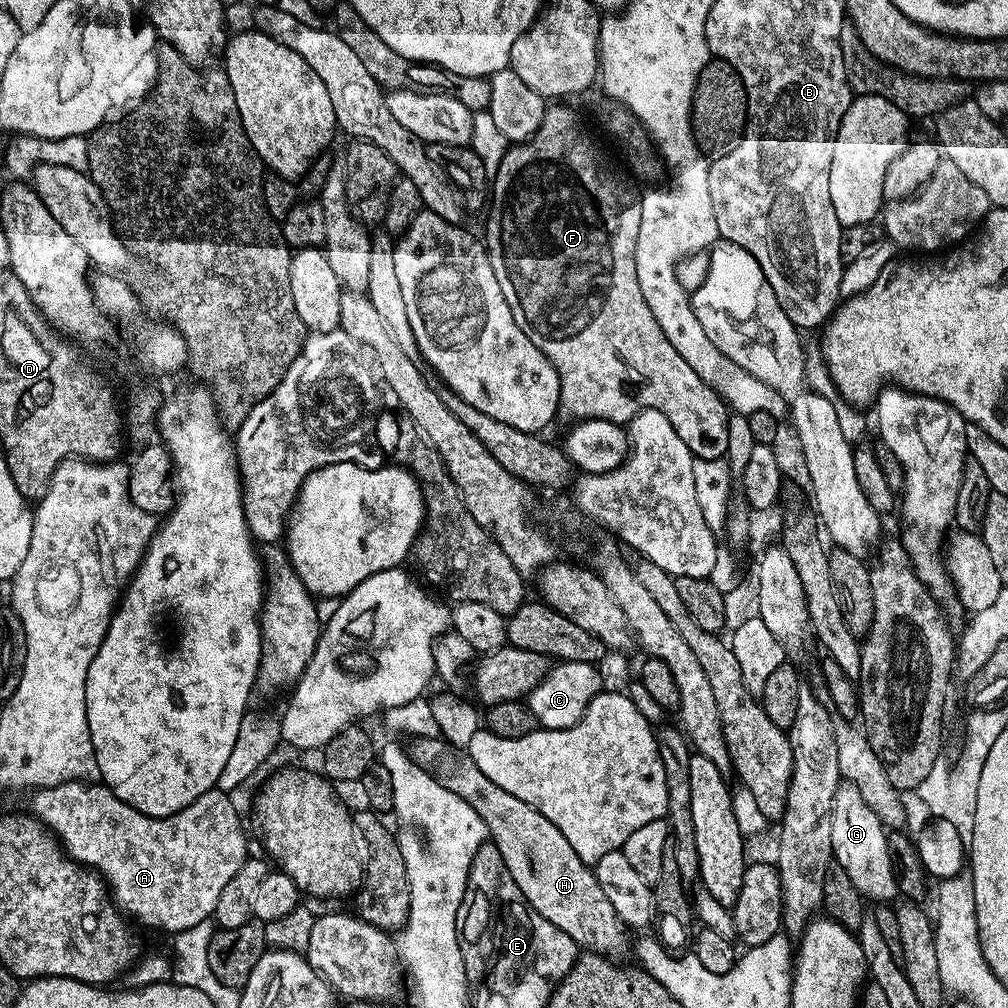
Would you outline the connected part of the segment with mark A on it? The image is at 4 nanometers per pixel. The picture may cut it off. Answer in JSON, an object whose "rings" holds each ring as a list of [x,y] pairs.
{"rings":[[[71,780],[53,788],[35,789],[31,796],[31,815],[52,829],[64,851],[76,863],[104,877],[117,909],[125,917],[136,916],[138,923],[148,928],[161,928],[169,934],[190,930],[190,926],[198,926],[198,922],[209,919],[218,906],[218,894],[222,894],[226,882],[238,874],[250,856],[240,816],[232,805],[233,797],[219,790],[202,794],[172,816],[142,814],[100,782]]]}

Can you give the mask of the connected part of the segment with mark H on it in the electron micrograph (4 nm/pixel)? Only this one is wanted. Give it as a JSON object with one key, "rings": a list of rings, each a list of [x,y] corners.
{"rings":[[[435,736],[415,737],[408,746],[408,753],[411,760],[418,765],[429,776],[458,798],[474,807],[475,813],[484,821],[487,826],[489,839],[502,856],[510,876],[514,879],[514,884],[518,890],[522,891],[522,896],[526,898],[528,907],[546,918],[551,925],[558,927],[563,933],[569,934],[572,941],[579,947],[586,950],[593,950],[609,958],[622,958],[627,950],[630,950],[630,940],[626,936],[627,931],[622,923],[614,906],[602,891],[602,886],[597,882],[595,871],[582,862],[573,846],[567,841],[558,826],[550,818],[546,818],[538,810],[534,810],[528,802],[523,802],[514,794],[509,794],[500,786],[490,781],[482,770],[478,769],[478,764],[465,749],[457,748],[445,739]]]}

